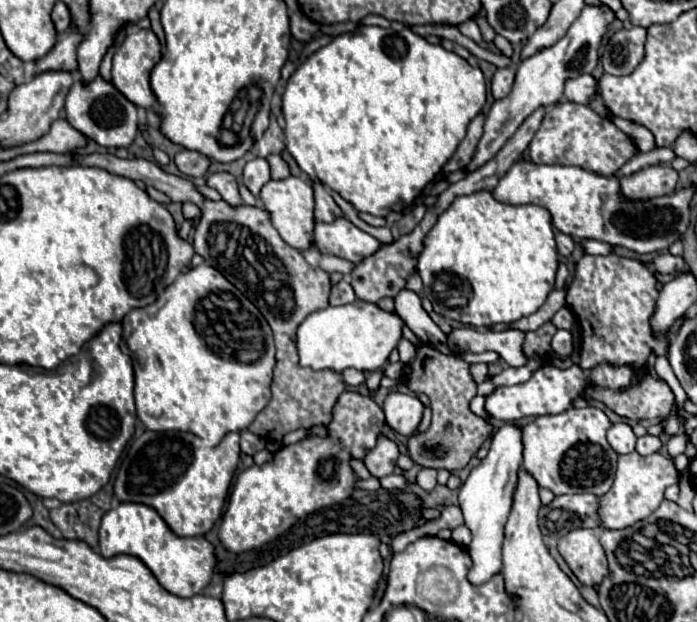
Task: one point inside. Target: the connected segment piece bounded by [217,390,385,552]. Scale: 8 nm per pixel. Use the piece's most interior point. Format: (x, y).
(266, 500)

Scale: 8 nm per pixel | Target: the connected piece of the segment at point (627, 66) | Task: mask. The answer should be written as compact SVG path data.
M633 26L631 30L617 30L603 46L601 52L603 70L615 76L631 74L643 60L645 34L647 30L639 26Z

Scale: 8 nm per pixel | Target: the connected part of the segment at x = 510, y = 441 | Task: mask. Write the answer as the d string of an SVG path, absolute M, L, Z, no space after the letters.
M513 424L503 426L493 434L487 458L481 460L479 466L471 470L469 478L459 490L459 506L465 516L465 526L471 530L471 544L467 546L467 554L471 556L473 564L467 574L467 580L473 586L481 586L483 582L489 582L495 574L501 572L503 528L513 504L513 492L517 486L517 470L521 468L521 462L523 462L521 430Z

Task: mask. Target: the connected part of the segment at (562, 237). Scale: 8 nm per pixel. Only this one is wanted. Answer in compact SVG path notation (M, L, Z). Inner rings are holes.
M555 232L555 242L557 242L557 252L561 256L569 256L573 252L573 248L575 248L573 238L567 236L567 234L563 234L563 232Z

